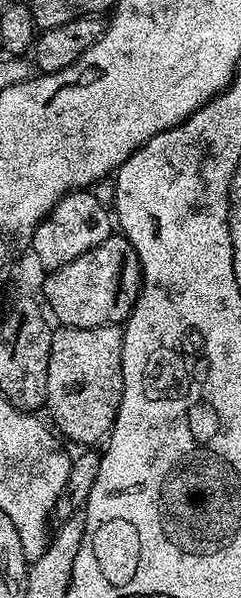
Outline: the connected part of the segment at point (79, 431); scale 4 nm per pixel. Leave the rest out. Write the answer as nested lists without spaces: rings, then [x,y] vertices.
[[[109,324],[94,328],[64,326],[53,329],[50,344],[50,364],[48,365],[48,400],[46,410],[52,413],[56,426],[72,442],[96,444],[111,431],[116,423],[116,413],[122,400],[124,381],[122,380],[122,344],[124,332],[119,325]]]

